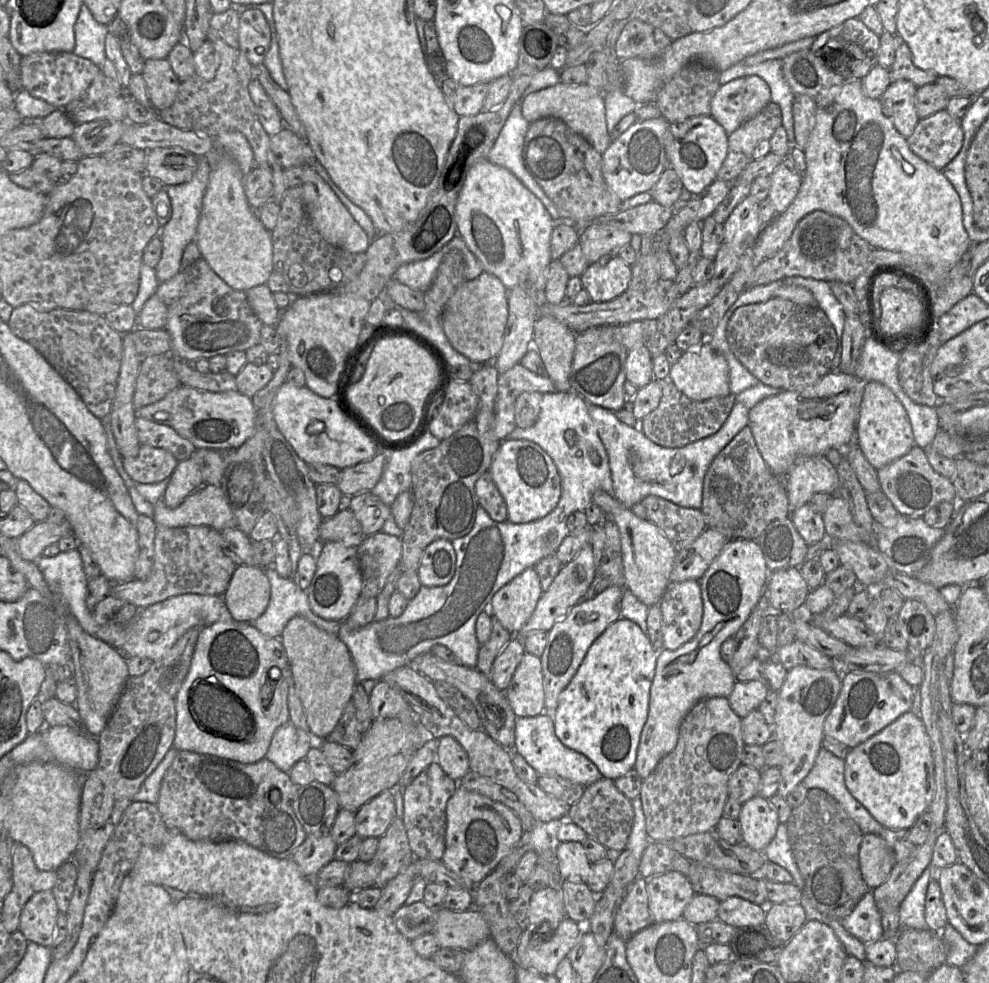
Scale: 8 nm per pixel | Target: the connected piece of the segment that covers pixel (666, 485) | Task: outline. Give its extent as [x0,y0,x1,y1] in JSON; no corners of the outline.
[589,402,749,509]

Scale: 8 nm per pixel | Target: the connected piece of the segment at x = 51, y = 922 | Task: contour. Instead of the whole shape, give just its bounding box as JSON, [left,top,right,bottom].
[20,889,59,948]

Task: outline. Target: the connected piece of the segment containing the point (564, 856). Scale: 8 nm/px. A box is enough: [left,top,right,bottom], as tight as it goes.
[555,843,592,883]

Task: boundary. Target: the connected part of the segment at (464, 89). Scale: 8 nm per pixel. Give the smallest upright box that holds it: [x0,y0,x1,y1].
[438,77,491,116]

